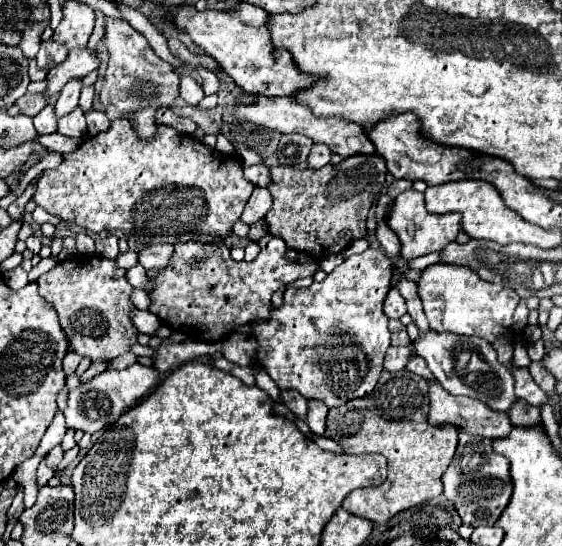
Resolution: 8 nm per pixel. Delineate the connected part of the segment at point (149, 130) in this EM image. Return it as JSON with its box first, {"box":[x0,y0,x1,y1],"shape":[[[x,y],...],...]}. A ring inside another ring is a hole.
{"box":[100,17,178,141],"shape":[[[106,17],[106,45],[110,51],[110,68],[104,76],[104,85],[100,91],[100,101],[106,107],[110,119],[124,117],[128,111],[136,111],[134,127],[144,141],[150,141],[156,133],[154,115],[158,107],[170,107],[178,97],[178,75],[174,73],[172,65],[162,61],[148,41],[130,27],[124,19],[108,19]]]}

